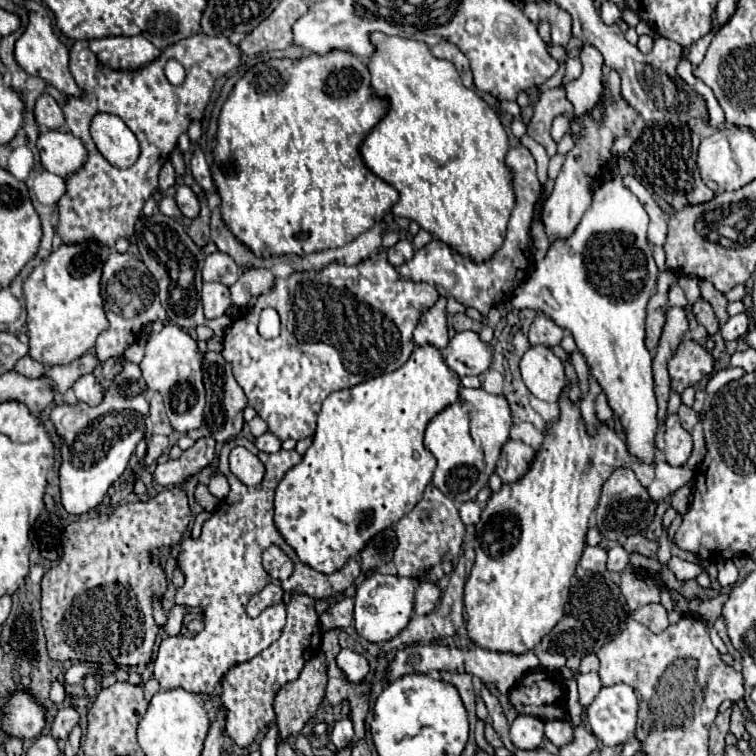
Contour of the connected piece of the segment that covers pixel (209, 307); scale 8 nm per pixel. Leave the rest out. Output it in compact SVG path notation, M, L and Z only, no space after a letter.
M204 282L202 304L204 304L204 316L208 320L222 316L226 312L226 308L230 306L230 290L228 290L228 286L218 284L218 282Z

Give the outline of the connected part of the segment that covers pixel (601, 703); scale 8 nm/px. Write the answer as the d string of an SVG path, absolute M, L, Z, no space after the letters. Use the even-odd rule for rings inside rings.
M628 684L602 688L596 700L586 708L586 720L592 732L606 746L624 744L636 734L638 698Z

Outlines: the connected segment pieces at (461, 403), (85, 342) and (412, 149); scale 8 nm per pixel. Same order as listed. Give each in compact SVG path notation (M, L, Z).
M460 388L458 402L434 416L426 428L424 444L438 460L432 478L434 486L456 504L476 500L478 492L488 486L494 474L500 450L510 440L510 428L512 416L504 396L492 396L482 388Z
M96 242L62 244L48 258L44 258L24 282L24 298L28 312L30 356L46 366L68 364L88 354L96 338L108 328L108 318L102 300L102 266L108 250Z
M374 34L372 40L376 44L376 54L368 62L372 88L376 96L390 98L390 110L360 148L366 166L398 190L400 200L392 208L394 217L418 222L432 236L472 262L488 262L504 244L506 226L516 206L512 172L504 160L510 144L498 114L462 84L454 64L434 58L426 44L382 34Z

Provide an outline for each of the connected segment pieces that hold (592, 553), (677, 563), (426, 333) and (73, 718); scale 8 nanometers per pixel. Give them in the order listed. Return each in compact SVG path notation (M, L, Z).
M586 546L584 554L580 558L580 566L584 570L590 570L590 572L604 572L606 570L606 558L608 558L608 552L604 548Z
M672 556L670 560L668 560L668 568L676 574L676 578L678 580L688 580L688 578L696 578L702 570L700 570L700 566L698 564L692 564L692 562L686 562L686 560L682 560L682 558L678 558L678 556Z
M439 297L438 302L428 308L416 330L413 333L413 340L422 346L422 344L434 344L436 348L444 348L448 344L448 314L446 314L446 302L447 298Z
M66 706L62 708L54 722L52 722L52 736L54 738L66 738L70 734L70 730L78 724L80 720L80 714L78 714L78 708L76 706Z

